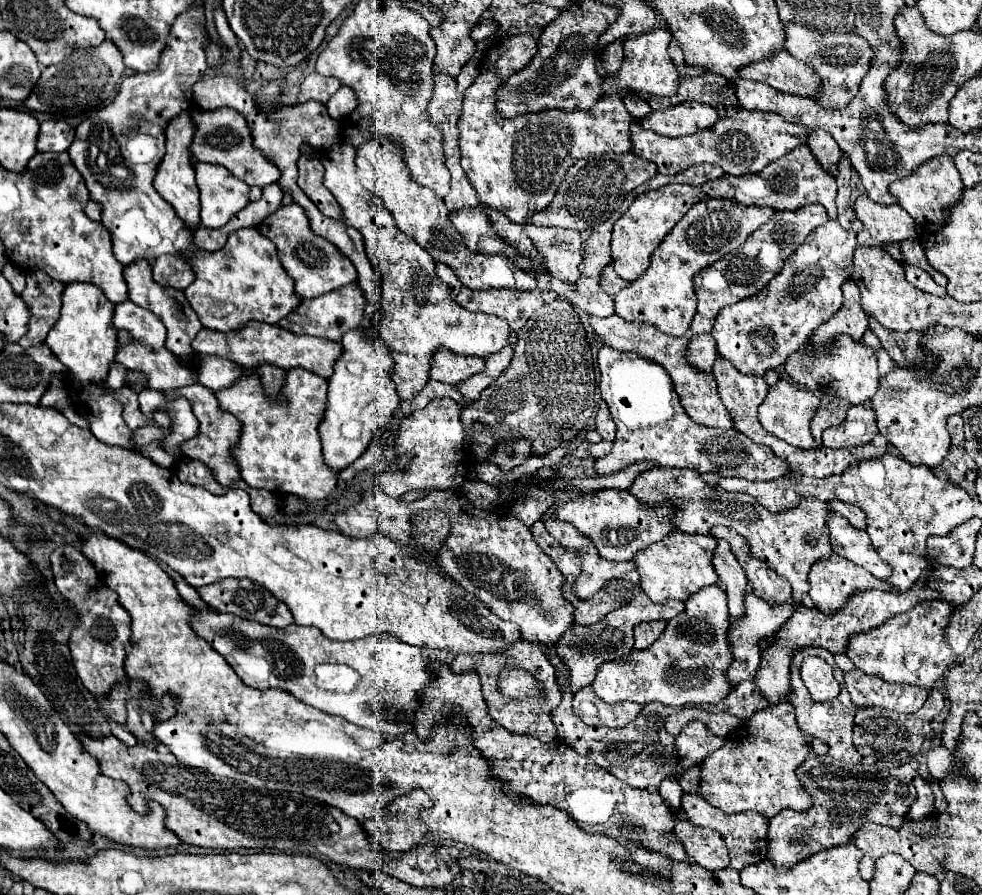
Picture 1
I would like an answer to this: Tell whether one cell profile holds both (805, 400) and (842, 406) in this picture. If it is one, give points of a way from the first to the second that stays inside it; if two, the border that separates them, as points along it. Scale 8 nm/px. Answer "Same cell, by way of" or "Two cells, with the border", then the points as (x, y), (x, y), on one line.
Two cells, with the border (815, 448), (815, 439), (813, 438), (812, 432), (810, 431), (809, 424), (810, 421), (814, 418), (815, 412), (818, 410), (821, 401), (820, 395)

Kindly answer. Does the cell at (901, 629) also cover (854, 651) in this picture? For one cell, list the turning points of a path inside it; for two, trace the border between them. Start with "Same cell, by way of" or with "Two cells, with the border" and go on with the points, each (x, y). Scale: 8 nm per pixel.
Same cell, by way of (897, 632), (876, 633)

